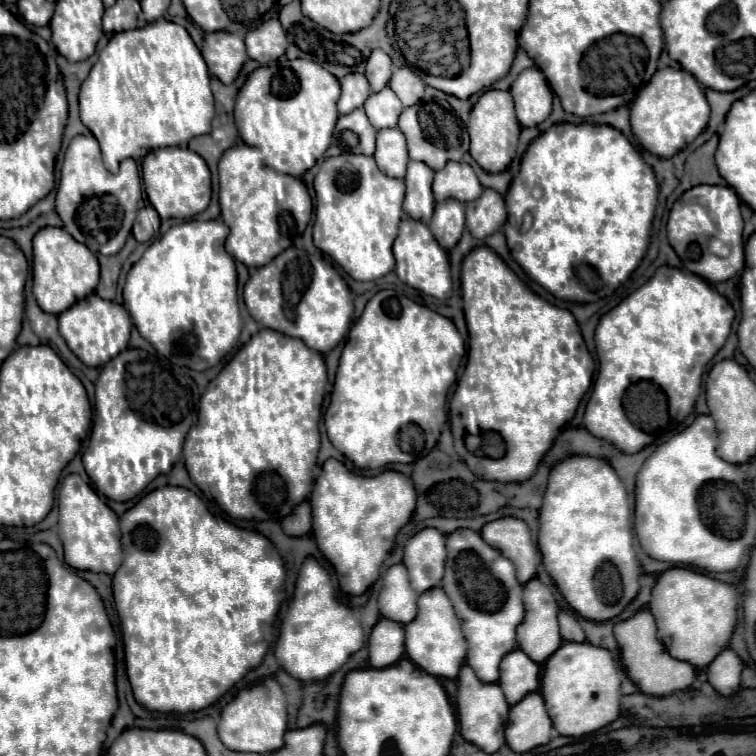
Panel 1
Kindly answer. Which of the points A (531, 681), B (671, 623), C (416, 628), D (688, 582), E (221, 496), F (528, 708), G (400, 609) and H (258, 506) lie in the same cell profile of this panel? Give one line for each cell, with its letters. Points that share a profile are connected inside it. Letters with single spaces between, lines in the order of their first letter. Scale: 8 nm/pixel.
A
B D
C
E H
F
G

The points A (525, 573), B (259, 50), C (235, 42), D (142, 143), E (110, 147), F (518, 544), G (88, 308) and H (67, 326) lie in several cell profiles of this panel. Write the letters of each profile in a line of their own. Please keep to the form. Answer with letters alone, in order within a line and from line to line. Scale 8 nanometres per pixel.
A F
B
C
D E
G H

